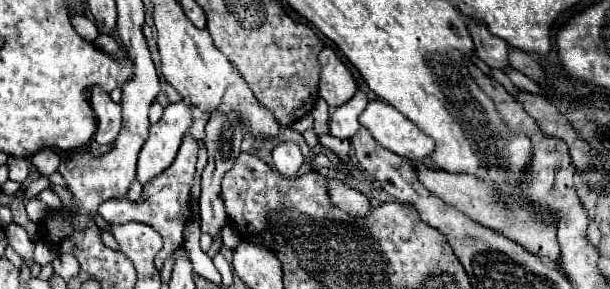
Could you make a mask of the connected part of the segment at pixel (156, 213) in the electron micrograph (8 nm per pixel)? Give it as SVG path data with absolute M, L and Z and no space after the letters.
M185 135L179 147L179 153L175 157L175 161L171 163L169 169L165 169L161 175L157 175L153 181L149 181L147 185L143 185L143 195L139 203L131 203L127 199L119 199L119 201L105 201L99 207L99 215L111 223L111 225L123 225L127 221L137 221L137 223L147 223L153 229L157 229L161 233L165 247L155 258L155 267L160 272L164 262L175 251L181 247L183 243L183 229L185 223L191 217L191 207L189 207L189 195L191 195L191 185L193 185L193 177L195 177L195 161L197 161L197 151L199 145L195 141L193 135Z

